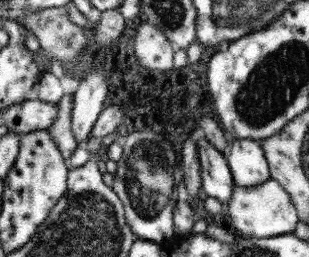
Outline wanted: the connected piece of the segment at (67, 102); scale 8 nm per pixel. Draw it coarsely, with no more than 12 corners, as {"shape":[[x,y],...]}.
{"shape":[[75,93],[57,102],[57,119],[47,128],[67,159],[79,147],[72,128]]}

